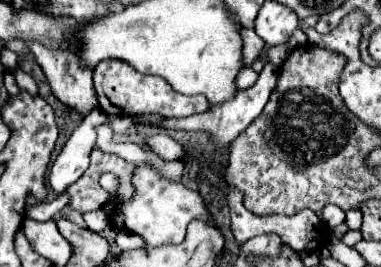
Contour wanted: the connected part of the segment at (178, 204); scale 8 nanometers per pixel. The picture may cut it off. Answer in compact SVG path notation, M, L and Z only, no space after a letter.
M140 163L132 173L132 187L134 195L128 201L122 201L114 213L112 223L116 229L124 229L128 233L140 235L148 247L158 247L166 243L182 243L186 235L186 227L192 219L212 219L204 199L198 191L184 187L182 183L168 181L160 175L156 167L150 163Z

